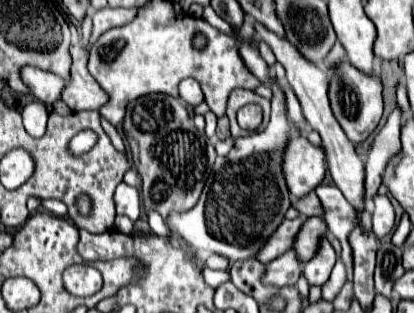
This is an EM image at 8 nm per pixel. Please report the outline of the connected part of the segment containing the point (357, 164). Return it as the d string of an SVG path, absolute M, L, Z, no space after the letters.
M253 23L255 33L261 37L261 41L265 41L271 51L275 53L277 61L285 67L287 71L287 81L293 87L301 107L303 107L303 115L307 119L307 123L321 135L323 139L323 149L327 155L327 167L329 173L335 181L335 185L341 189L341 193L345 195L345 199L357 209L363 211L363 161L355 151L355 145L347 139L345 131L341 129L341 125L337 123L333 111L331 111L331 103L329 103L329 75L325 69L307 63L307 59L303 59L303 55L299 55L299 51L295 47L291 47L291 43L287 43L287 39L275 35L273 31L269 31L265 25L261 23Z

